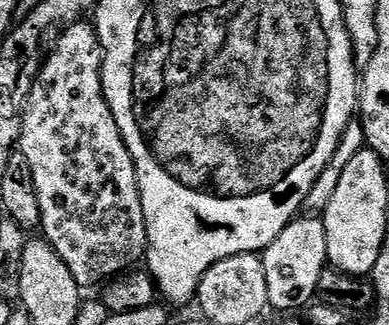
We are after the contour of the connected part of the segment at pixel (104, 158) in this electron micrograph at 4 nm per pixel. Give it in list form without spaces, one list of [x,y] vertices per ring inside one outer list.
[[[80,21],[77,23],[72,23],[69,27],[64,27],[61,34],[56,38],[53,46],[47,52],[47,58],[43,60],[43,68],[39,70],[39,75],[35,78],[35,84],[33,85],[33,89],[31,90],[31,96],[29,97],[29,101],[27,102],[27,111],[23,115],[23,128],[21,129],[21,133],[19,134],[19,141],[17,144],[17,149],[20,151],[25,158],[29,161],[29,165],[33,165],[33,185],[37,185],[37,201],[41,205],[41,231],[45,236],[48,243],[53,245],[53,249],[59,256],[61,257],[61,261],[65,261],[65,265],[69,265],[69,273],[73,273],[73,277],[76,281],[79,282],[80,288],[87,289],[87,286],[90,283],[99,283],[102,284],[104,281],[110,281],[115,278],[117,275],[122,275],[134,268],[136,266],[135,263],[144,258],[147,253],[147,222],[145,221],[145,213],[143,212],[143,206],[141,205],[141,193],[139,192],[139,182],[137,181],[137,177],[135,176],[135,162],[133,161],[133,157],[129,153],[129,149],[125,145],[125,141],[121,137],[121,129],[117,129],[117,121],[113,117],[113,113],[109,109],[109,105],[107,104],[107,98],[105,97],[105,93],[103,92],[103,47],[99,44],[99,35],[95,31],[94,26],[90,22]]]

